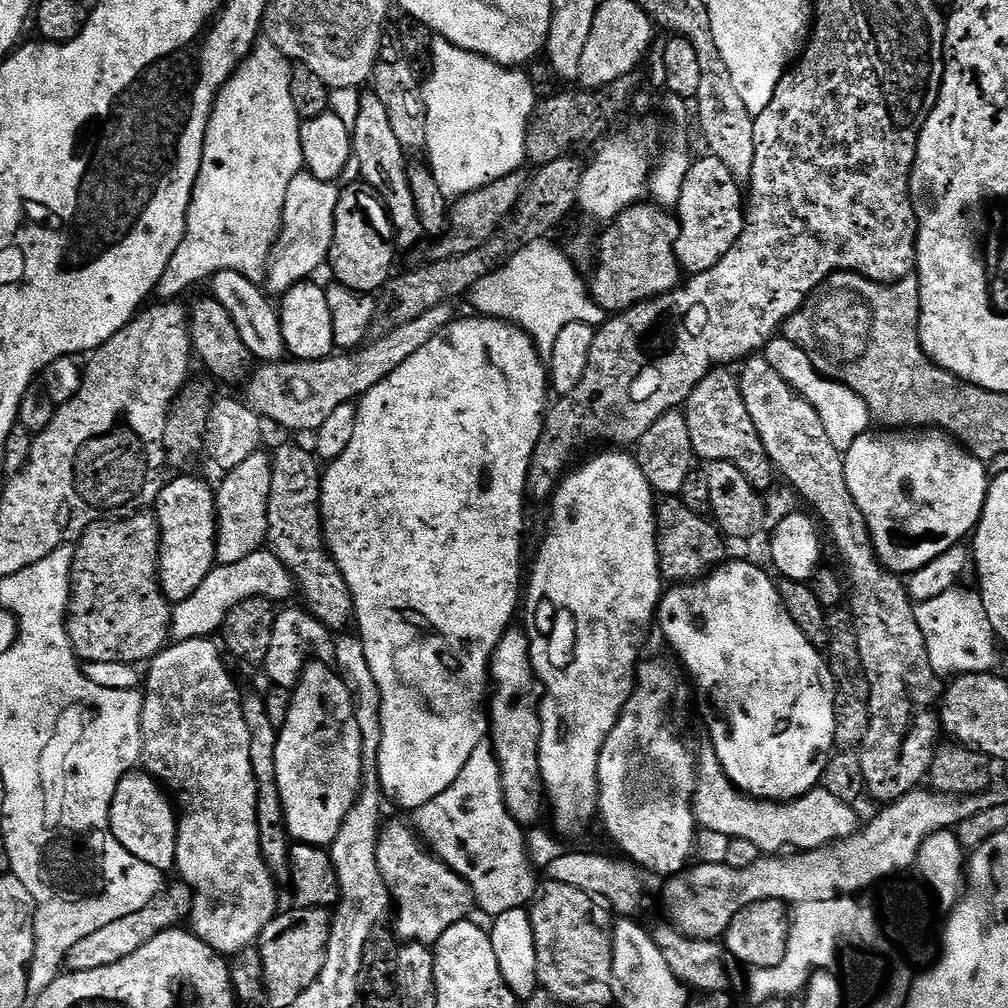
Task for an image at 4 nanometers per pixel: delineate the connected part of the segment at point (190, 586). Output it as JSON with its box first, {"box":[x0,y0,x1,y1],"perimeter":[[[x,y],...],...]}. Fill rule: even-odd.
{"box":[154,476,216,605],"perimeter":[[[194,476],[170,480],[154,497],[154,515],[158,529],[160,590],[173,605],[178,605],[202,586],[216,564],[216,493],[213,485]]]}

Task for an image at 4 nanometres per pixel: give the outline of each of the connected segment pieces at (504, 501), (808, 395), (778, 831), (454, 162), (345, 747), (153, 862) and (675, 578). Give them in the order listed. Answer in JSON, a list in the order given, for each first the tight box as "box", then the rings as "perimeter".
[{"box":[320,314,550,810],"perimeter":[[[472,314],[469,320],[453,319],[418,354],[410,354],[398,370],[378,382],[361,396],[354,422],[354,438],[350,446],[336,460],[323,469],[320,482],[320,516],[327,553],[345,576],[352,592],[355,623],[360,623],[359,637],[364,642],[366,658],[376,683],[380,685],[380,721],[382,740],[376,765],[383,795],[400,808],[415,810],[426,806],[442,794],[462,774],[470,754],[489,735],[490,716],[480,703],[485,703],[490,692],[490,669],[496,646],[505,632],[513,627],[512,615],[517,615],[522,604],[522,576],[520,555],[524,552],[524,500],[528,491],[528,471],[532,455],[544,429],[546,409],[549,407],[550,381],[545,361],[536,350],[532,337],[523,329],[504,320]]]},{"box":[762,338,873,454],"perimeter":[[[787,338],[769,340],[762,355],[770,362],[770,366],[774,366],[774,370],[778,370],[778,374],[794,391],[806,402],[810,402],[810,406],[814,406],[814,410],[818,412],[818,418],[822,420],[822,426],[826,428],[827,437],[830,438],[830,442],[834,442],[839,452],[842,454],[847,452],[850,446],[854,446],[856,439],[869,431],[873,419],[868,413],[866,402],[862,402],[862,398],[858,398],[854,390],[850,390],[846,385],[838,383],[837,380],[830,380],[823,374],[818,374],[817,365],[816,368],[812,365],[815,364],[813,357],[807,356],[791,340]]]},{"box":[694,758,858,854],"perimeter":[[[708,758],[705,764],[703,761],[699,765],[698,772],[696,799],[694,801],[697,825],[703,831],[716,831],[718,834],[731,837],[732,840],[754,842],[754,846],[758,846],[761,854],[780,854],[785,851],[783,848],[796,848],[792,850],[813,852],[816,848],[826,848],[839,841],[847,840],[858,830],[855,807],[834,798],[834,794],[830,794],[823,786],[813,788],[812,791],[807,792],[805,796],[800,796],[797,800],[769,802],[745,796],[739,788],[735,788],[728,781],[728,776],[715,758]]]},{"box":[423,39,538,198],"perimeter":[[[433,39],[430,49],[430,71],[423,81],[426,106],[426,160],[438,186],[449,198],[485,188],[490,180],[501,180],[512,172],[521,171],[528,151],[528,121],[536,110],[538,95],[528,81],[527,71],[501,68],[485,56],[462,50],[449,40]]]},{"box":[276,660,364,846],"perimeter":[[[311,660],[300,673],[300,683],[290,692],[290,710],[286,714],[286,722],[278,730],[278,744],[276,746],[276,781],[282,806],[284,807],[284,817],[288,827],[288,835],[293,841],[301,844],[311,844],[317,846],[331,846],[338,830],[342,830],[342,822],[346,814],[351,810],[352,803],[356,801],[356,794],[360,791],[360,779],[364,773],[362,766],[362,730],[358,730],[358,718],[356,708],[352,704],[350,690],[344,685],[344,677],[331,663],[323,660]]]},{"box":[110,771,178,874],"perimeter":[[[130,771],[124,775],[122,782],[118,782],[118,790],[114,790],[112,799],[110,822],[112,833],[116,835],[118,842],[122,842],[122,846],[126,846],[126,850],[130,850],[130,854],[134,854],[134,858],[150,862],[150,866],[165,874],[175,869],[178,816],[165,789],[147,772]]]},{"box":[656,498,725,584],"perimeter":[[[668,498],[656,509],[656,544],[660,548],[660,571],[663,579],[676,584],[695,582],[725,563],[725,537],[707,515],[699,516],[680,498]]]}]

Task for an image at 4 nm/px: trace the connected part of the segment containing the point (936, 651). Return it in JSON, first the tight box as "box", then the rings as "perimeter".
{"box":[915,586,998,678],"perimeter":[[[963,586],[946,590],[938,598],[921,600],[915,605],[918,630],[922,630],[924,645],[932,663],[933,673],[947,678],[990,672],[997,667],[998,637],[990,626],[984,600],[979,591],[967,592]]]}

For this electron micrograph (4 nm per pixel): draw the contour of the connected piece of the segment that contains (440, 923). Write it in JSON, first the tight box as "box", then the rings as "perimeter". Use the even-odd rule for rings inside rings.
{"box":[376,820,474,946],"perimeter":[[[396,820],[381,827],[376,843],[378,870],[382,870],[388,884],[394,912],[396,908],[395,935],[404,942],[432,946],[446,930],[450,930],[450,926],[465,919],[468,911],[473,911],[474,897],[468,883],[454,869],[446,867],[439,856],[429,851],[413,825],[408,824]]]}

